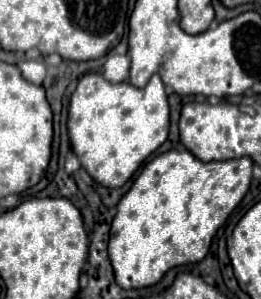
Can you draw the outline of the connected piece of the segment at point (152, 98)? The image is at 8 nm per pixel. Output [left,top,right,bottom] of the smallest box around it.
[69,74,169,188]

